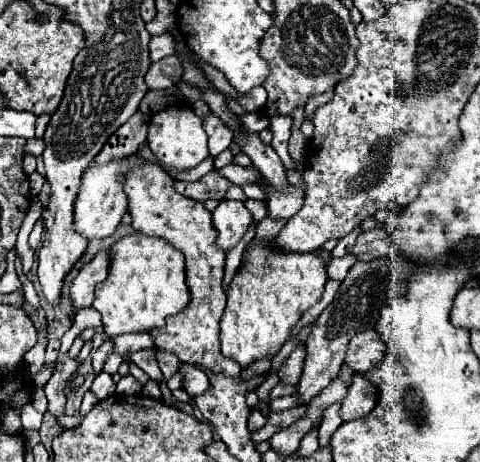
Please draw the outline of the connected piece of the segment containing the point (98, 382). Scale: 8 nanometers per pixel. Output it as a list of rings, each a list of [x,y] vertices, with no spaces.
[[[99,373],[99,375],[95,377],[93,385],[91,385],[91,393],[93,393],[99,401],[115,395],[115,383],[113,383],[111,375],[109,375],[109,373]]]

